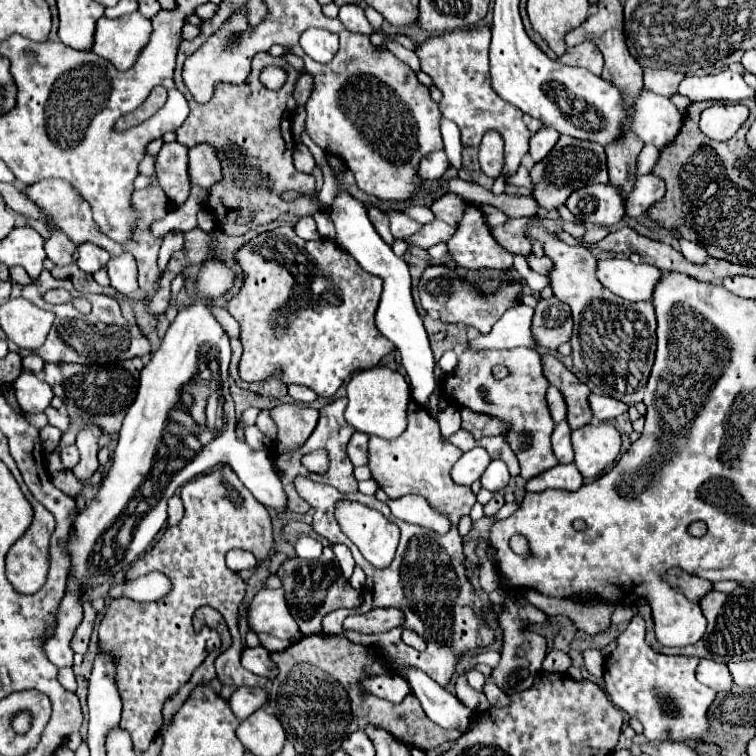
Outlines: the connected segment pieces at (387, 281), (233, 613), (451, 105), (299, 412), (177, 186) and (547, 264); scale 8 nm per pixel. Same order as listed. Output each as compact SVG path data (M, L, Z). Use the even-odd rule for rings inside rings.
M336 172L336 178L340 180L342 192L338 194L338 198L332 204L332 222L336 226L336 240L340 244L342 250L346 250L366 272L376 274L384 280L384 292L380 298L380 306L376 312L376 326L378 330L400 350L402 354L402 366L406 368L406 374L410 378L410 390L412 390L412 400L418 406L424 406L424 410L430 412L428 408L428 398L436 388L436 378L434 378L434 358L432 358L432 350L428 344L428 336L426 330L422 326L422 318L416 312L414 300L412 300L412 292L410 292L410 272L408 272L408 264L394 256L392 248L376 234L372 222L366 216L364 206L352 198L346 192L346 186L342 182L342 174Z
M228 464L190 480L182 486L180 496L186 508L180 524L166 528L152 550L136 560L126 572L126 578L162 572L170 578L172 592L158 602L136 602L126 596L112 600L98 630L100 648L104 652L112 652L116 658L116 686L124 704L120 726L130 732L134 750L138 752L144 752L158 734L162 726L164 702L190 680L192 672L204 660L204 646L200 646L200 638L196 638L192 628L192 616L200 606L212 606L218 610L232 632L232 646L222 654L226 660L226 676L222 676L222 686L266 688L268 684L268 678L260 678L240 666L242 644L238 634L238 604L244 598L246 584L226 566L224 558L228 550L242 548L258 556L258 560L266 560L274 548L272 518L268 510L256 502L251 492L244 490L244 484ZM222 480L228 480L244 498L240 508L228 502Z
M476 26L468 30L454 30L440 36L428 36L414 50L420 58L422 70L434 80L442 90L444 98L440 100L442 116L452 120L460 129L464 146L478 147L484 134L492 129L498 130L504 138L504 172L514 174L520 166L522 156L528 152L530 130L522 122L522 112L516 106L504 102L492 88L488 78L488 42L490 28Z
M280 404L274 406L270 414L278 426L276 436L278 454L290 454L292 450L300 448L308 440L318 422L318 410L300 404Z
M178 142L164 144L162 150L156 156L156 176L170 198L170 202L178 206L184 204L190 194L190 182L188 182L188 148L180 146Z
M530 254L528 264L530 264L532 270L536 270L536 272L540 272L540 274L548 274L548 272L552 270L552 262L550 262L550 258L536 258L536 256Z

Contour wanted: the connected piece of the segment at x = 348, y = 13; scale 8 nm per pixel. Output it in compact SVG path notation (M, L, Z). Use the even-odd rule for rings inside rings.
M346 4L346 6L342 6L338 20L340 20L340 22L344 24L344 28L350 30L350 32L358 32L358 34L366 34L366 36L370 36L370 34L374 34L374 32L384 34L382 28L376 30L376 28L366 20L364 10L362 10L358 4Z

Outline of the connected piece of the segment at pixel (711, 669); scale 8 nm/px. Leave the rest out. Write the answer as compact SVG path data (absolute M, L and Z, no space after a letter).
M700 660L698 670L696 670L696 678L702 684L714 688L716 692L728 690L732 686L732 676L728 672L728 666L712 662L712 660Z

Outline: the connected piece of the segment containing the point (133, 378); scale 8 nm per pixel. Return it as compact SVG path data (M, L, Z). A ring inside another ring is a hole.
M130 358L116 364L118 370L108 370L108 366L80 366L80 364L46 364L44 374L46 382L52 386L54 394L62 398L70 428L62 436L62 440L74 440L80 430L86 426L98 426L102 434L114 434L120 430L122 420L126 416L128 406L136 398L138 390L138 376L144 362L142 358Z

